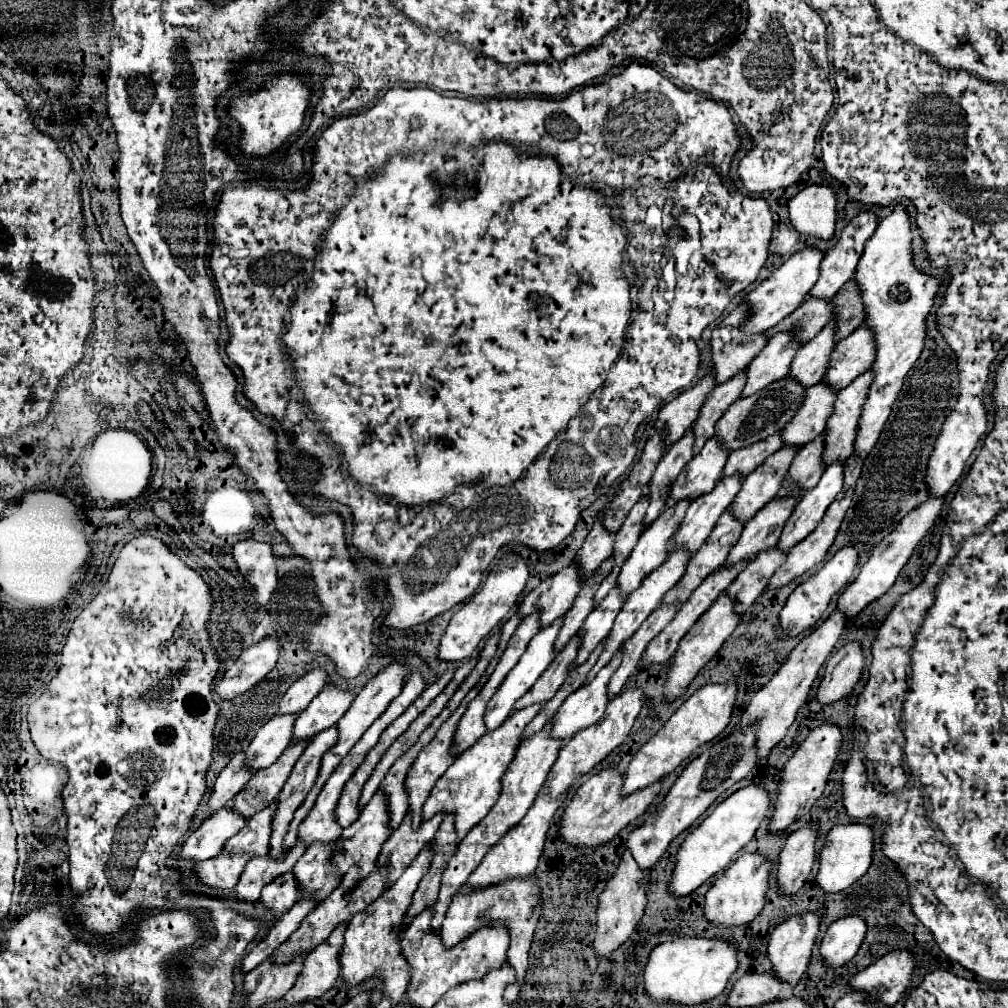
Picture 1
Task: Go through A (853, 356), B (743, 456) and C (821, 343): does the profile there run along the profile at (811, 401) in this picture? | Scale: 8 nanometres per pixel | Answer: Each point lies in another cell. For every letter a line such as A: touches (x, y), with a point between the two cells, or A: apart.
A: touches (829, 386)
B: touches (781, 437)
C: touches (814, 384)

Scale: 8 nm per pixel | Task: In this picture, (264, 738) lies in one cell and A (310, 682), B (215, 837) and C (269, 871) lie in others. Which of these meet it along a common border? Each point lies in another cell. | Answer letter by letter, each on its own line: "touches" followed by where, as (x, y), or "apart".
A: touches (286, 714)
B: apart
C: apart

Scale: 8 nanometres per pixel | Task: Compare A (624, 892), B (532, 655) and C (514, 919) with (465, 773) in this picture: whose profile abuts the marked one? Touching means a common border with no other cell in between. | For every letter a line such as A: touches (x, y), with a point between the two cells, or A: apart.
A: apart
B: touches (500, 724)
C: apart

